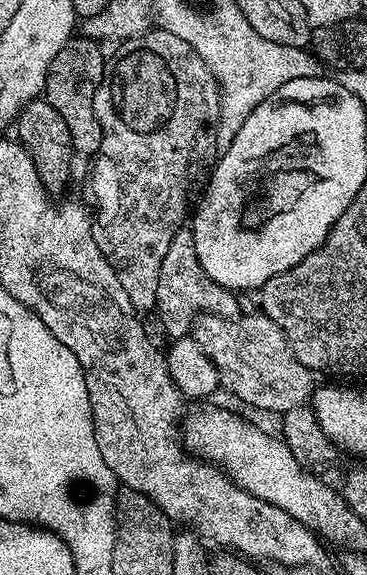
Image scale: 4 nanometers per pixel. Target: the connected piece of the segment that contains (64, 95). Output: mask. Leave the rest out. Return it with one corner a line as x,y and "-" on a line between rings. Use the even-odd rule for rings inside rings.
82,35
72,36
61,51
57,51
57,59
47,72
47,88
45,100
53,107
57,107
57,115
65,119
65,127
69,127
69,139
76,154
88,153
94,155
101,147
101,123
93,111
93,99
97,87
103,78
105,53
101,50
100,42
93,41

